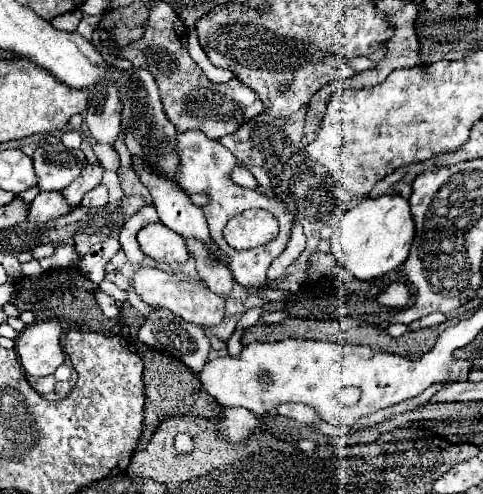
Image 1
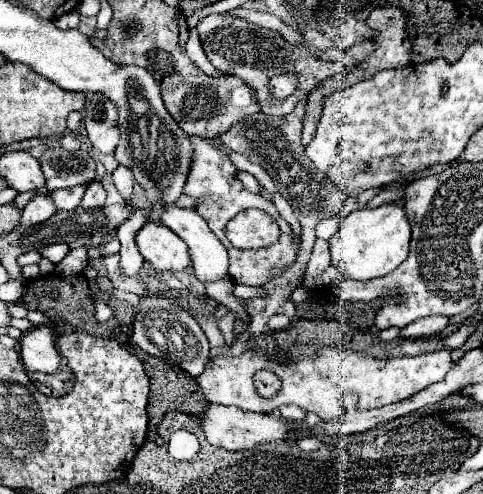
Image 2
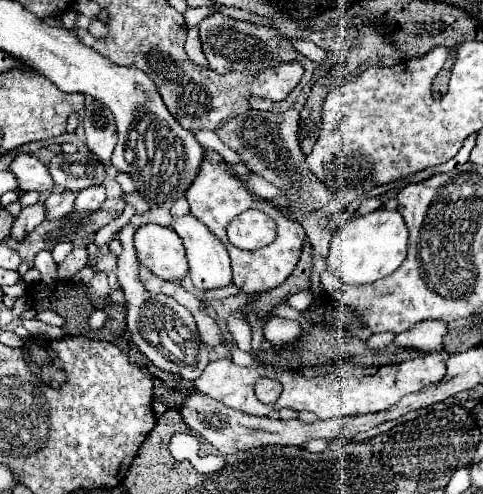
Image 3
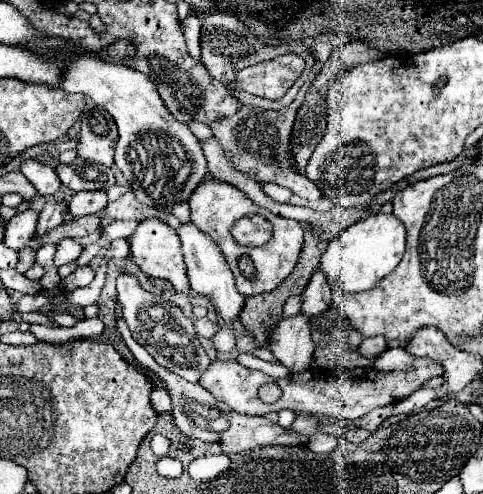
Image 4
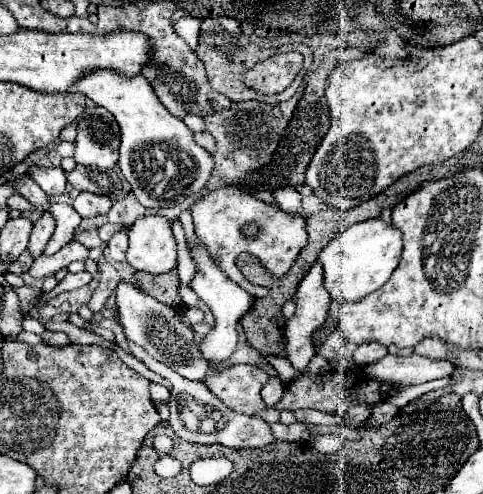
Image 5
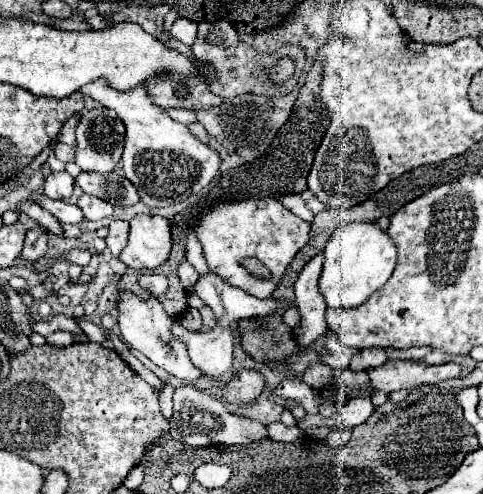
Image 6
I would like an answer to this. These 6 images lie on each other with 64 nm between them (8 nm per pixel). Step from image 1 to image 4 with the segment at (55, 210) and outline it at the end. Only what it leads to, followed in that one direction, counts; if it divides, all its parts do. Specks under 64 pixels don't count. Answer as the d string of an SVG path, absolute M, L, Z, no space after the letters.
M24 210L18 212L8 224L6 224L6 234L4 234L4 244L8 248L20 250L28 240L34 236L38 224L38 212L36 210Z

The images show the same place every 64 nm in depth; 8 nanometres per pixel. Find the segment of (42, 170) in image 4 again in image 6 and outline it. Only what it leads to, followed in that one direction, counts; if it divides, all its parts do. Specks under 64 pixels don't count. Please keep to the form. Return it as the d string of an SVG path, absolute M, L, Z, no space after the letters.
M50 172L44 180L44 192L54 200L68 198L72 194L72 188L74 178L68 172Z

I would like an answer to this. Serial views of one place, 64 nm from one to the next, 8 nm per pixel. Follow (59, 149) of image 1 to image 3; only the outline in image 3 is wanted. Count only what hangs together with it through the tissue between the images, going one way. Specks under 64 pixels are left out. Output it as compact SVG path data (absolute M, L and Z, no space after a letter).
M78 150L76 154L58 152L50 158L46 168L54 180L54 186L74 192L104 184L106 178L106 168L96 160L96 156L90 156L88 150Z

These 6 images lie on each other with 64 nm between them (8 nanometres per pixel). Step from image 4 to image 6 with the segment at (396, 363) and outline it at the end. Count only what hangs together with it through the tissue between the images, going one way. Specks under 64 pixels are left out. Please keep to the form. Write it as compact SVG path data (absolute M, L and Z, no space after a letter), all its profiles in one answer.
M386 360L378 368L370 368L368 376L374 390L400 390L414 388L420 384L436 384L448 378L458 378L460 366L446 362L438 366L428 366L418 360Z

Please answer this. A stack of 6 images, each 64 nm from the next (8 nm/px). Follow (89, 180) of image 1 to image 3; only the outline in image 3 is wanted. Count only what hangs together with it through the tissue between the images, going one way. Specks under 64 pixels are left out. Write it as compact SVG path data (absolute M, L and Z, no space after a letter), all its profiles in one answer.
M72 190L52 192L52 194L46 198L46 208L48 208L48 216L46 216L46 218L66 216L68 212L74 210L74 200L76 200L76 192L72 192Z

